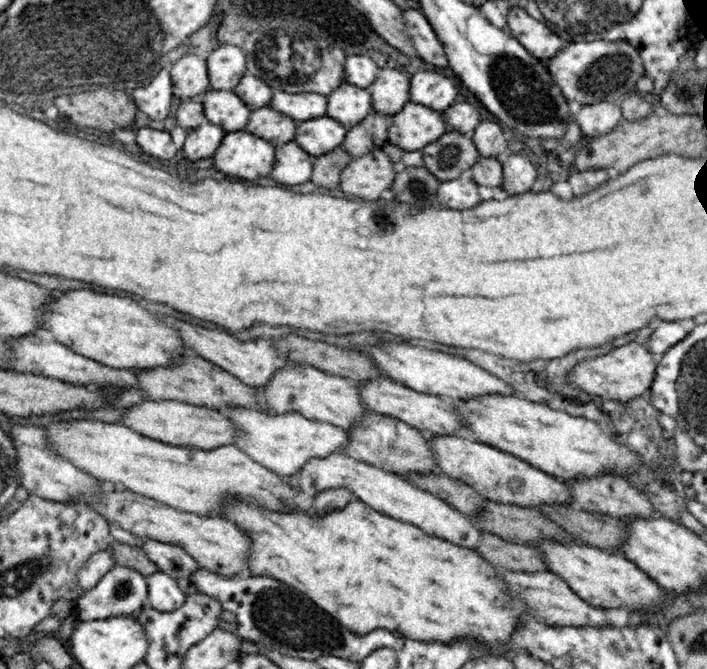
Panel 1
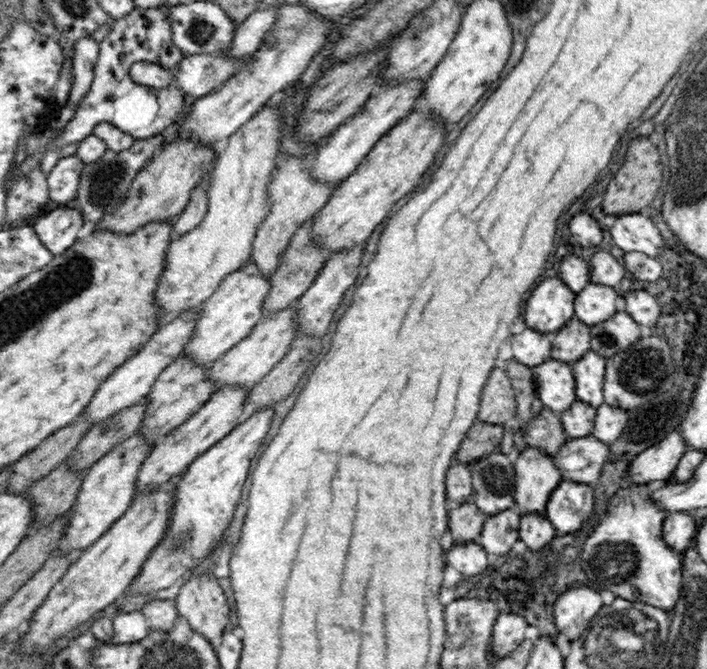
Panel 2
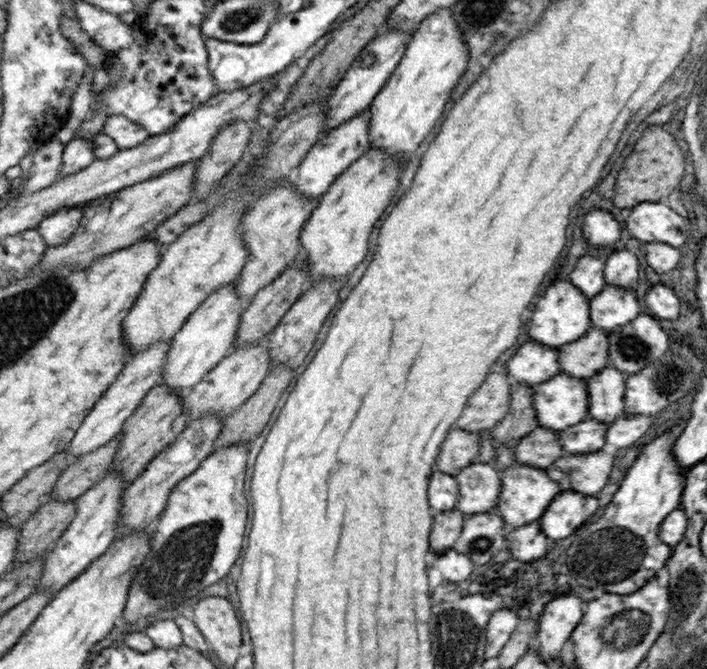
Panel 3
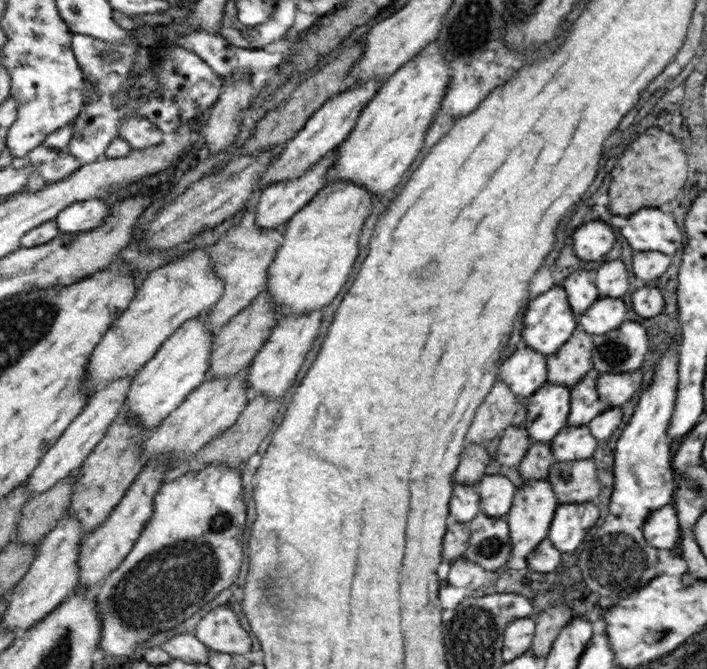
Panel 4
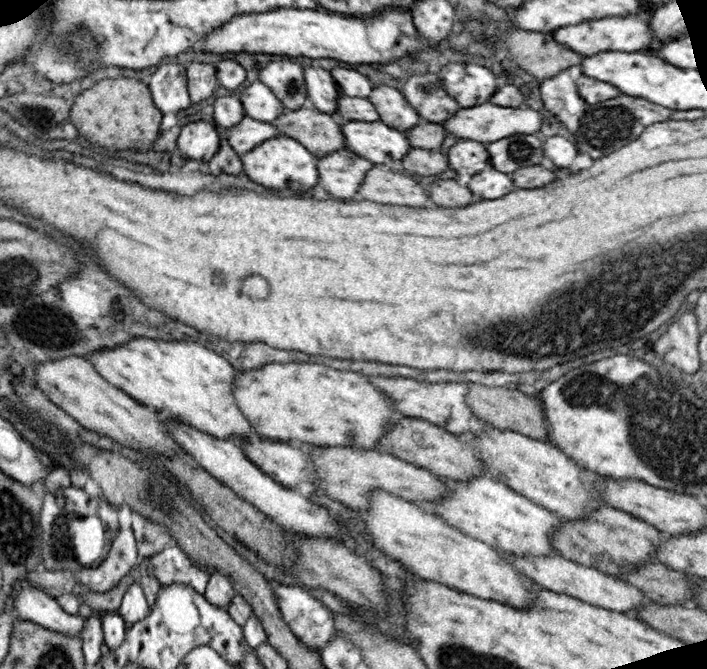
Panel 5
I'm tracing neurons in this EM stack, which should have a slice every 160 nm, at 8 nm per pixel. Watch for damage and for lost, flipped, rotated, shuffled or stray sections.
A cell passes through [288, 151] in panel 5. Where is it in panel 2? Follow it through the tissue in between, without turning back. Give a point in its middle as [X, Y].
[551, 305]

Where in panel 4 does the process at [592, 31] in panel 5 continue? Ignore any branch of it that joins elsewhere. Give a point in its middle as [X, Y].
[565, 653]

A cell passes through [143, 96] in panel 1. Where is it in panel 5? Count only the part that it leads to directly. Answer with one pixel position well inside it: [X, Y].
[170, 85]

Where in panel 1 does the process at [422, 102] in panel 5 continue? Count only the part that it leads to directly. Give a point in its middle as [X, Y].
[391, 91]

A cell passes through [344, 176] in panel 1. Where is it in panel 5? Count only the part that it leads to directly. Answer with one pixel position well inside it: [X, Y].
[393, 187]

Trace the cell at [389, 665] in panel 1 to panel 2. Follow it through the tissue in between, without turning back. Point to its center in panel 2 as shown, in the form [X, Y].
[58, 231]

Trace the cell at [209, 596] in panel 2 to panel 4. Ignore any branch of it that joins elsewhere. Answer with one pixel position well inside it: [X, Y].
[220, 630]

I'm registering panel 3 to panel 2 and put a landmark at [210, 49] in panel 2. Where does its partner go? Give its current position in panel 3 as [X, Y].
[226, 45]

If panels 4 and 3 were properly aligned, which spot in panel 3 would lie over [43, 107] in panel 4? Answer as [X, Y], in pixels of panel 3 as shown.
[50, 105]

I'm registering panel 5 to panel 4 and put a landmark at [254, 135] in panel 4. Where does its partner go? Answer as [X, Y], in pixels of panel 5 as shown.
[195, 495]

